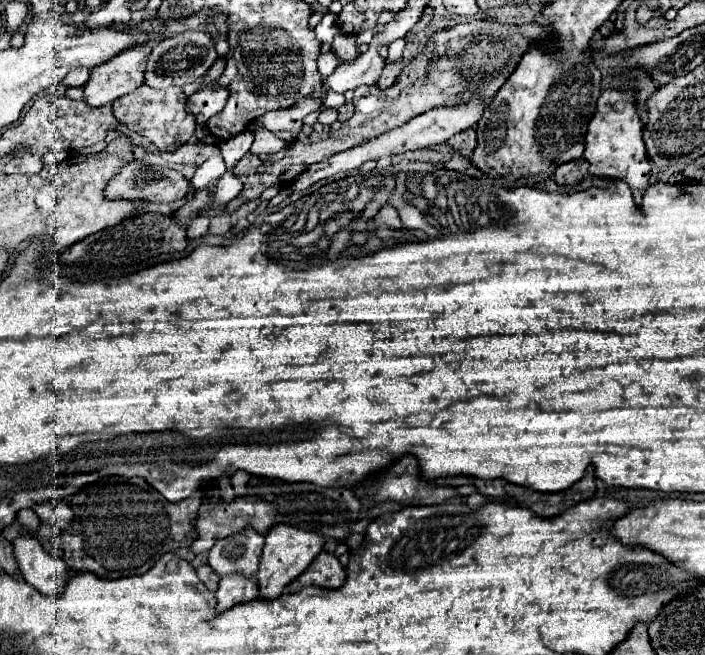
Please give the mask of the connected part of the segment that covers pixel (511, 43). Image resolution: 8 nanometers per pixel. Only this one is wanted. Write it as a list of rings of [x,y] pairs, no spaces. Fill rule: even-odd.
[[[471,20],[467,24],[457,24],[453,28],[441,30],[429,38],[423,54],[417,54],[399,74],[393,86],[381,90],[377,86],[359,86],[355,88],[353,106],[355,114],[347,120],[339,130],[331,132],[311,132],[311,142],[301,146],[293,142],[283,160],[277,162],[263,162],[259,156],[247,152],[249,156],[241,158],[235,166],[235,176],[243,182],[241,196],[245,202],[251,202],[261,196],[261,192],[269,186],[285,188],[295,176],[305,172],[311,164],[325,160],[339,150],[347,150],[357,146],[373,136],[379,136],[395,126],[403,126],[411,118],[439,106],[459,106],[471,102],[473,98],[491,100],[499,88],[507,82],[511,72],[515,70],[519,58],[523,56],[525,48],[539,40],[547,40],[551,32],[541,24],[523,24],[523,26],[509,26],[499,24],[493,20]]]

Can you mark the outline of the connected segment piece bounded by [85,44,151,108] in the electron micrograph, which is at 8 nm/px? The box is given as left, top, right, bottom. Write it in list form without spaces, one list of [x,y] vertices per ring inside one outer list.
[[[137,44],[107,60],[99,68],[93,68],[91,78],[85,82],[87,104],[95,108],[111,104],[119,96],[131,94],[135,88],[145,84],[145,66],[149,54],[149,44]]]

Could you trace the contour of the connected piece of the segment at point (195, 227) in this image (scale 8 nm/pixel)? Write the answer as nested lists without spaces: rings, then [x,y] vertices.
[[[197,216],[197,218],[189,224],[189,228],[187,228],[187,238],[189,238],[189,240],[199,238],[199,236],[207,234],[207,228],[209,228],[209,216]]]

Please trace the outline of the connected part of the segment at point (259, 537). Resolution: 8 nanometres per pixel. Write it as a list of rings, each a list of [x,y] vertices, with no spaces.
[[[247,526],[245,530],[215,542],[215,546],[209,550],[209,566],[221,576],[231,572],[253,576],[259,566],[263,544],[265,536],[253,526]]]

